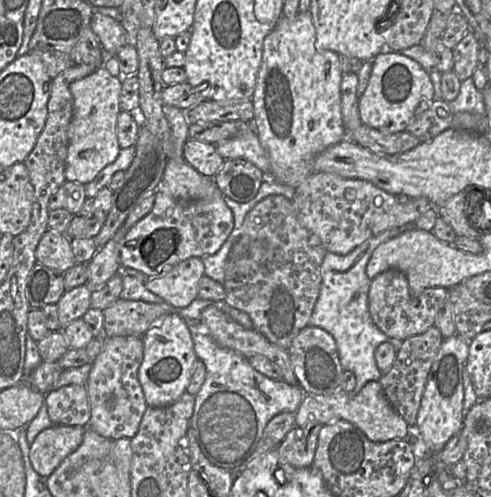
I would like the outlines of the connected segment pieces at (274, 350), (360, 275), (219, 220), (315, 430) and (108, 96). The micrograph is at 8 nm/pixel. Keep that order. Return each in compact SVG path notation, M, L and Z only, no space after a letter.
M223 302L211 303L202 310L200 321L208 329L213 340L220 346L232 349L245 358L260 354L275 363L281 371L282 379L290 385L298 385L298 380L288 351L271 343L255 329L245 329L220 309Z
M408 223L383 231L366 240L347 255L339 255L329 251L324 255L321 266L320 292L309 325L320 327L333 336L343 370L353 372L356 377L354 393L360 392L369 381L379 381L383 375L375 360L376 348L383 342L390 342L398 352L403 342L383 333L371 317L368 304L371 279L366 273L368 261L380 244L416 228L415 223Z
M157 191L152 210L134 224L124 238L120 250L121 265L148 276L162 276L189 257L215 253L234 225L232 210L223 197L221 191L216 191L209 200L181 201Z
M310 422L304 427L294 427L277 447L280 464L295 468L312 466L322 424Z
M104 67L70 84L73 96L73 116L68 127L68 152L65 165L66 181L83 185L91 182L107 165L119 155L117 117L121 111L119 97L121 77L112 76Z

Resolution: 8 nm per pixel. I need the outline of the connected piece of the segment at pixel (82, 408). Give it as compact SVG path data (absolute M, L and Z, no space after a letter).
M70 384L51 390L45 402L54 425L88 426L91 410L85 385Z

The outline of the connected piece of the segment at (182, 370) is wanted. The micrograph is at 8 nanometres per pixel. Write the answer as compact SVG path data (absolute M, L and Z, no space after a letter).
M176 312L166 314L143 335L143 361L138 370L148 406L162 407L177 401L187 391L190 374L198 359L194 342L184 319Z

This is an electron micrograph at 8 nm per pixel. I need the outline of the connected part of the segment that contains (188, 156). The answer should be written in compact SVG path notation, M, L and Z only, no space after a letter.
M189 138L183 146L184 158L202 175L214 177L225 159L217 152L216 146Z

